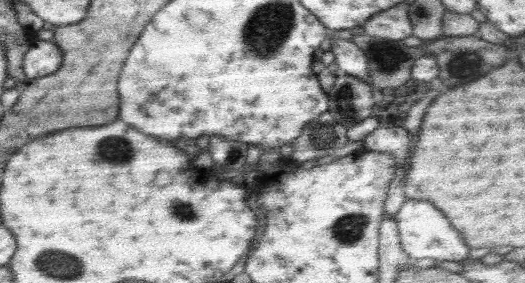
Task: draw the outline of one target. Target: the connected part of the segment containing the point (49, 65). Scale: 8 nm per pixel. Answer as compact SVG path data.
M38 40L24 55L22 69L30 81L53 73L61 60L62 51L51 40Z

